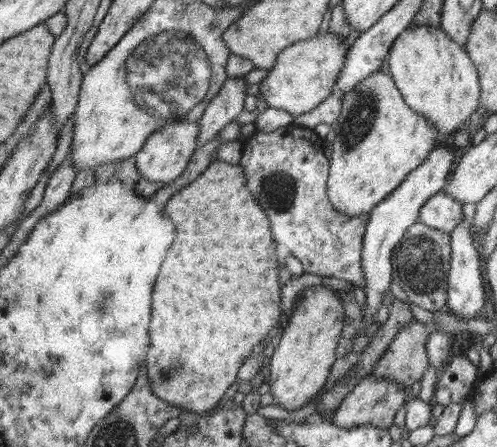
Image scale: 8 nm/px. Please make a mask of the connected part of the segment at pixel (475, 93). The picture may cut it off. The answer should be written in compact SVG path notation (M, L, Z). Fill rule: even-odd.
M414 25L406 28L392 43L386 58L385 70L391 75L405 103L412 110L425 116L429 125L436 129L437 135L440 134L444 138L468 123L470 115L481 106L479 77L472 59L466 49L454 42L441 27Z

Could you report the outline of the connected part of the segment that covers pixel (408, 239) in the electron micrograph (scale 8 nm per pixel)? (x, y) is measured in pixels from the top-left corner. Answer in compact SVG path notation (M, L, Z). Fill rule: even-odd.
M415 222L392 250L393 280L398 282L410 301L432 313L446 307L447 276L451 263L451 233Z

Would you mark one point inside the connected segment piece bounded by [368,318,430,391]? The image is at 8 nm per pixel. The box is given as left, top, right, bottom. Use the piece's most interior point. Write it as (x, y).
(405, 361)

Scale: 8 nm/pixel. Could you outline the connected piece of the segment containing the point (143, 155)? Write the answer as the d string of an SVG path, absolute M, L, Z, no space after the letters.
M170 120L162 129L150 134L144 146L133 156L138 172L149 181L164 185L175 181L184 172L191 156L197 149L199 125L197 121Z

